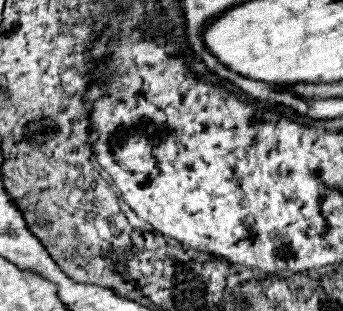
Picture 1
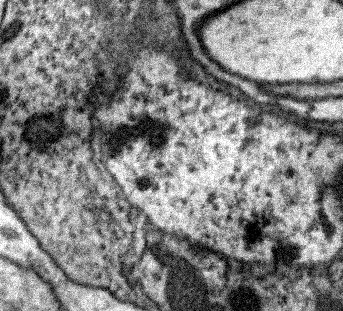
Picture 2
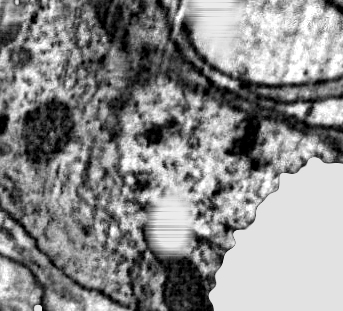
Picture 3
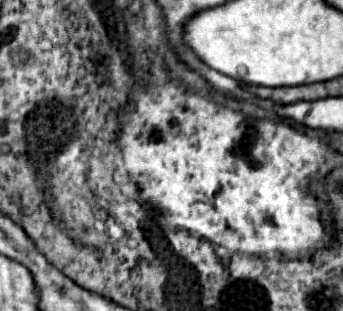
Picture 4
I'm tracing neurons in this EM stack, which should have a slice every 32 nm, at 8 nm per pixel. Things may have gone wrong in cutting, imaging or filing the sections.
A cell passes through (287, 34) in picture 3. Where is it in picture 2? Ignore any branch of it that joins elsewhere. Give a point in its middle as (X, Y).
(287, 36)

